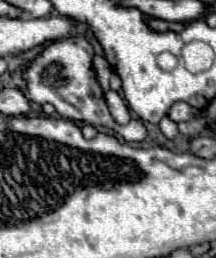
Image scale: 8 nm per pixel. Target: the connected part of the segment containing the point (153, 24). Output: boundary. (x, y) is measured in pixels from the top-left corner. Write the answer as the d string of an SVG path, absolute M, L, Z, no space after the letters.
M148 19L148 27L152 31L164 33L164 31L180 31L184 25L182 23L168 23L168 21L162 21L162 19Z

